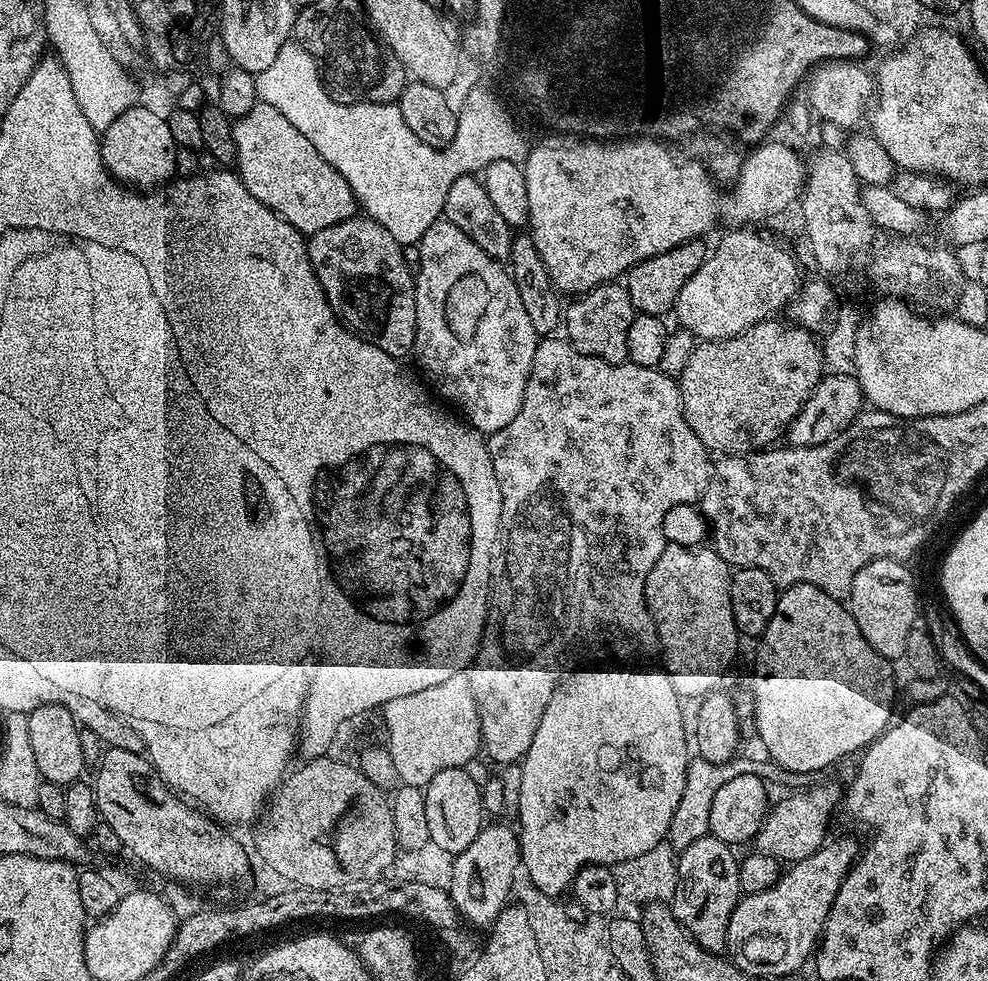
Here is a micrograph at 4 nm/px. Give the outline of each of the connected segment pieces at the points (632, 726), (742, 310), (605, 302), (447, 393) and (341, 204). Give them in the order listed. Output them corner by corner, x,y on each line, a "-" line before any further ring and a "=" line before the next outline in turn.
616,666
620,668
584,668
579,670
572,670
561,679
560,683
556,685
554,694
550,694
550,702
546,702
546,714
542,714
542,722
538,722
538,731
534,734
534,742
530,742
530,750
526,750
524,759
519,765
520,768
520,793
514,796
514,804
516,800
516,808
520,811
520,828
518,827
518,835
520,838
520,862
523,871
528,871
527,879
531,885
536,887
543,896
550,896
553,898
563,897
563,892
567,893
572,886
572,880
580,873
580,869
588,864
603,864
605,866
613,866
618,863
626,862
628,859
638,858
639,855
646,854
658,842
666,839
668,831
670,830
671,819
674,818
676,809
678,809
678,802
681,801
682,790
685,789
687,766
690,759
690,732
684,729
684,708
682,705
681,696
674,690
674,682
671,676
663,670
655,672
652,668
632,668
636,666
=
740,226
728,230
720,240
720,249
713,251
704,265
682,286
682,294
678,294
674,316
677,316
679,327
685,328
697,341
725,340
741,336
750,326
775,317
789,307
796,299
801,287
800,264
796,256
776,236
768,232
756,232
755,227
=
620,282
600,284
588,292
579,293
572,305
562,312
562,328
569,344
587,356
602,358
611,364
623,364
628,360
626,338
630,335
630,322
638,315
627,287
=
438,219
426,234
422,234
419,248
421,252
421,268
415,273
416,281
416,347
414,357
418,363
424,367
424,372
430,379
436,383
436,388
453,404
453,409
460,408
459,415
467,423
471,424
477,432
481,434
491,434
502,430
502,426
510,426
514,414
522,406
522,398
526,394
526,382
530,378
530,366
534,362
534,350
538,343
538,337
534,330
534,325
530,323
530,317
527,316
526,310
522,307
522,298
518,294
518,286
512,280
512,273
499,260
492,260
486,250
481,250
478,245
458,226
454,226
446,219
=
257,102
249,112
239,117
233,123
234,144
236,146
235,167
238,169
240,180
270,210
277,212
290,226
297,228
301,234
311,234
318,230
326,230
326,226
334,226
343,220
349,220
357,215
358,205
356,195
352,193
350,182
314,150
310,138
300,134
294,125
274,106

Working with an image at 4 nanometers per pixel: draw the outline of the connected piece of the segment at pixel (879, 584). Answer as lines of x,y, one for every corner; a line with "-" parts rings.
875,560
862,566
858,578
854,578
850,597
850,611
854,622
858,622
858,630
862,630
862,638
890,662
904,656
906,640
918,624
916,607
920,604
920,596
908,566
899,560

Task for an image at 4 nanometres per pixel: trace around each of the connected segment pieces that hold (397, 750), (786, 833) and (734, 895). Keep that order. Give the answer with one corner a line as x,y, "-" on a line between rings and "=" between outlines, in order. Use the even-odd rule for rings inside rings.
464,672
454,674
454,678
446,678
438,686
430,686
427,690
418,690
418,694
406,694
402,698
394,698
386,702
382,709
384,715
384,732
388,735
386,747
390,758
394,758
394,767
398,769
401,785
409,784
415,788
424,788
441,770
463,768
471,765
476,752
481,751
480,719
478,706
474,702
474,694
470,690
470,682
=
816,784
812,789
792,792
780,801
773,803
768,817
762,822
754,841
755,851
773,856
777,862
795,862
810,858
829,839
828,827
832,824
832,815
842,804
842,788
836,784
=
714,835
704,836
693,842
679,853
677,862
677,889
670,899
670,907
674,918
688,929
690,935
708,952
717,954
725,951
728,942
730,914
734,914
736,904
742,898
740,890
740,860
735,856
733,845
722,842

